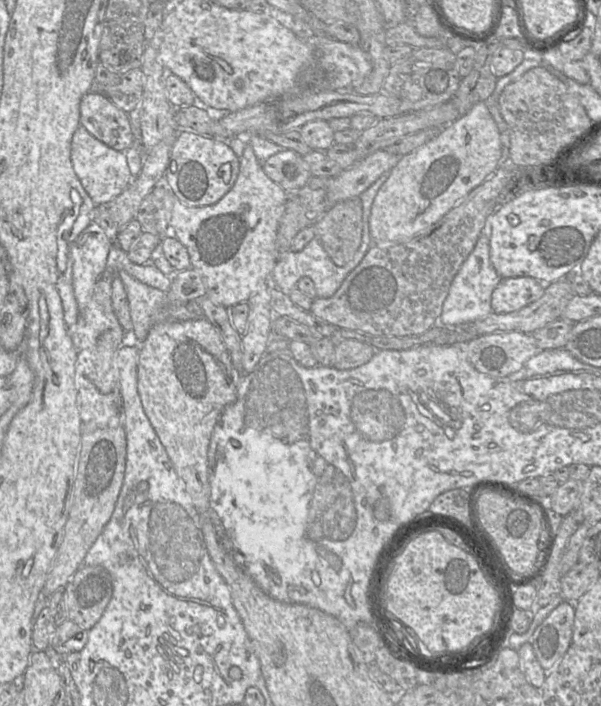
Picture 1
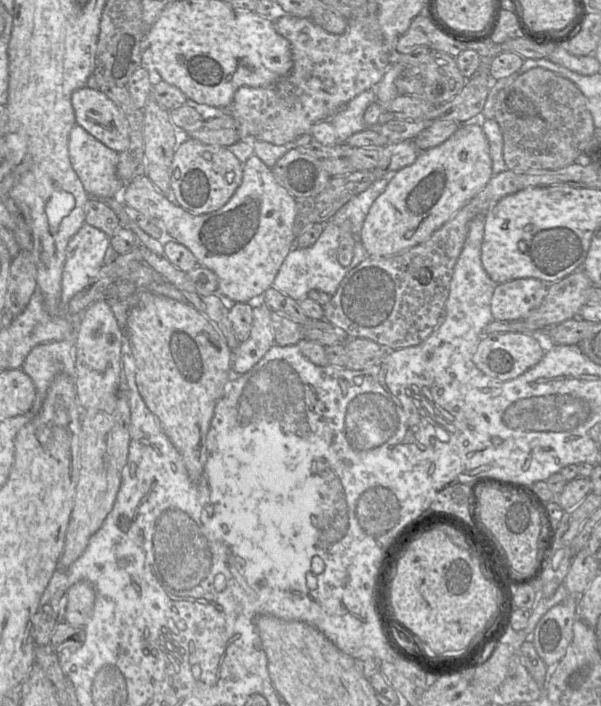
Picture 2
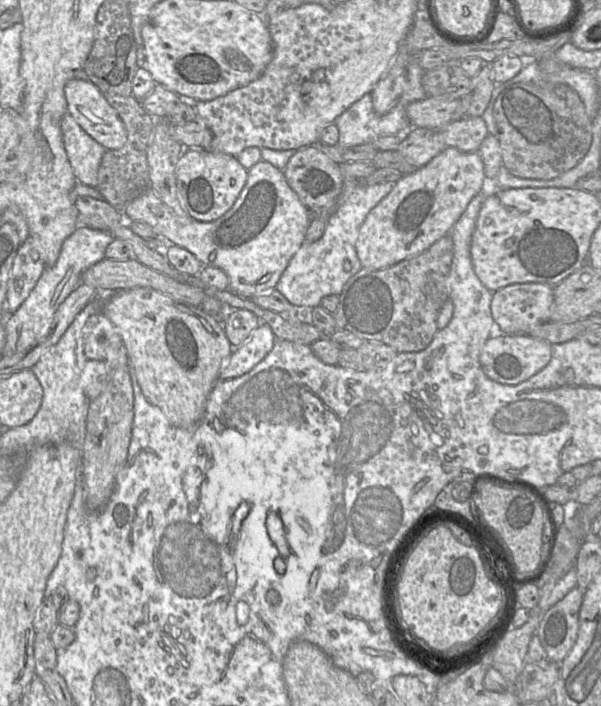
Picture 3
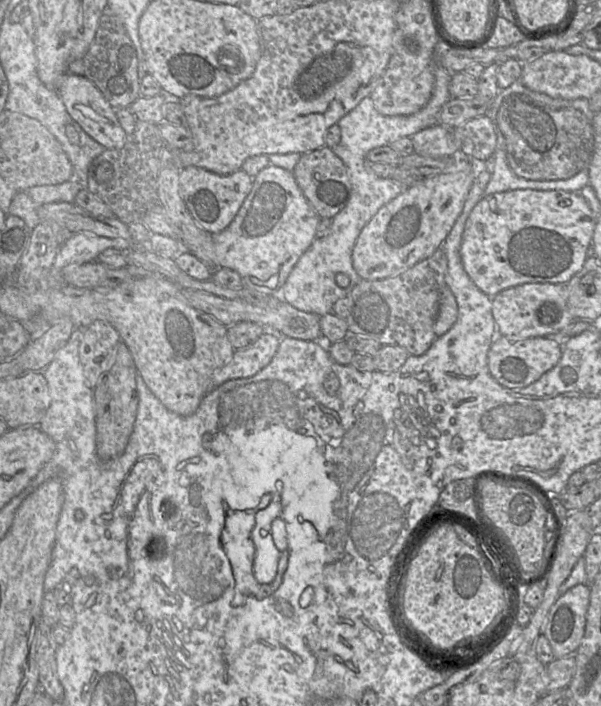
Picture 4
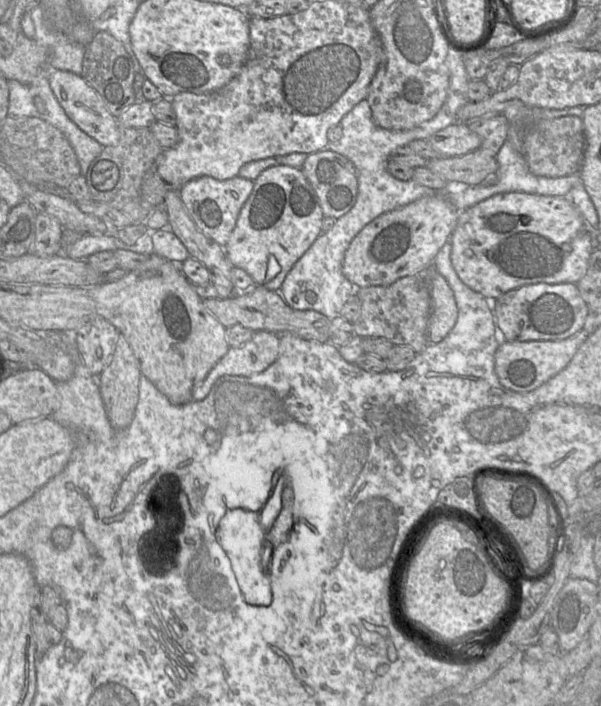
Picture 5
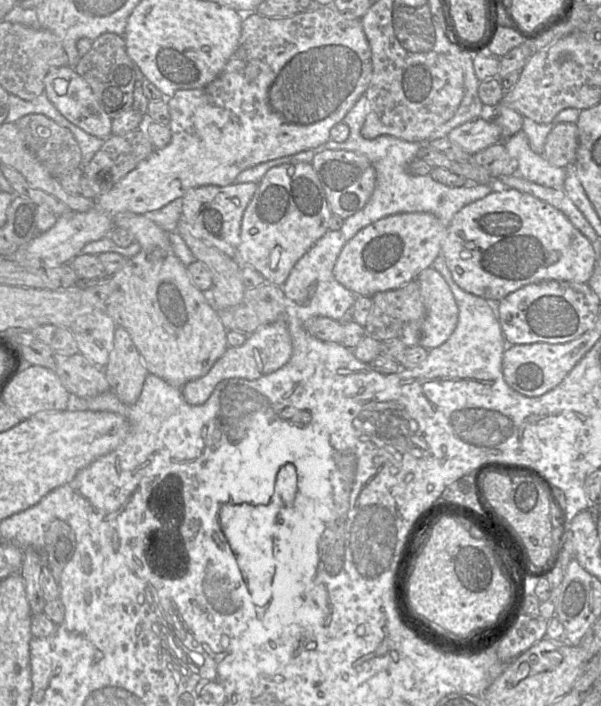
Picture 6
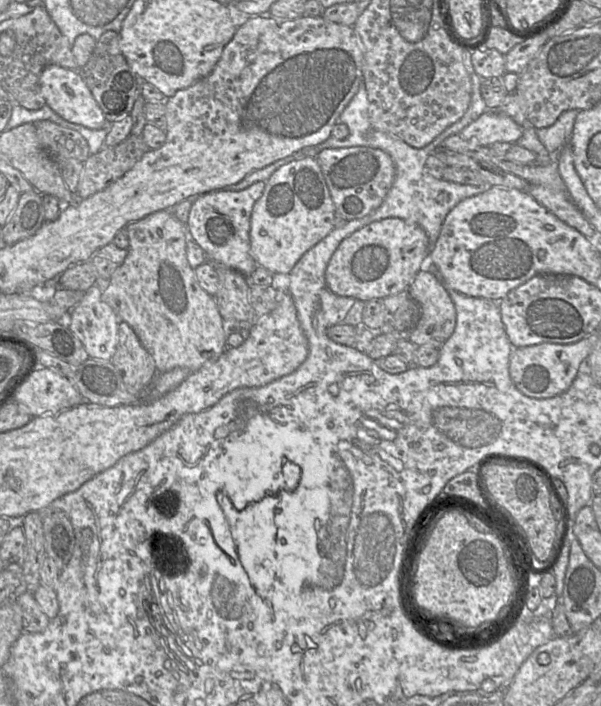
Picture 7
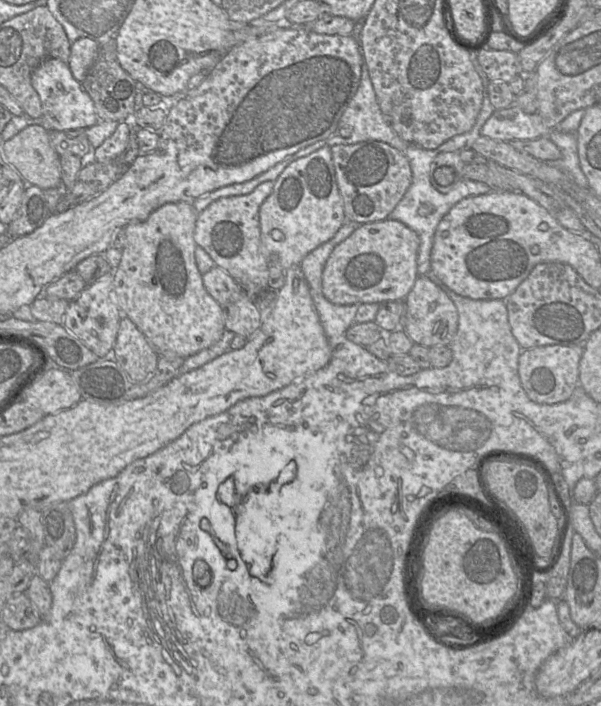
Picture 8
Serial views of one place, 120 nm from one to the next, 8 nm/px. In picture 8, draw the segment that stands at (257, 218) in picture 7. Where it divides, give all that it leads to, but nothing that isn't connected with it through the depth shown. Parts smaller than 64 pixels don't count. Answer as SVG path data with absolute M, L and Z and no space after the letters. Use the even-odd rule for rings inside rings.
M324 146L292 162L274 182L272 193L259 209L261 242L269 265L283 270L300 265L307 254L337 233L344 218L344 203L337 186L331 147Z

